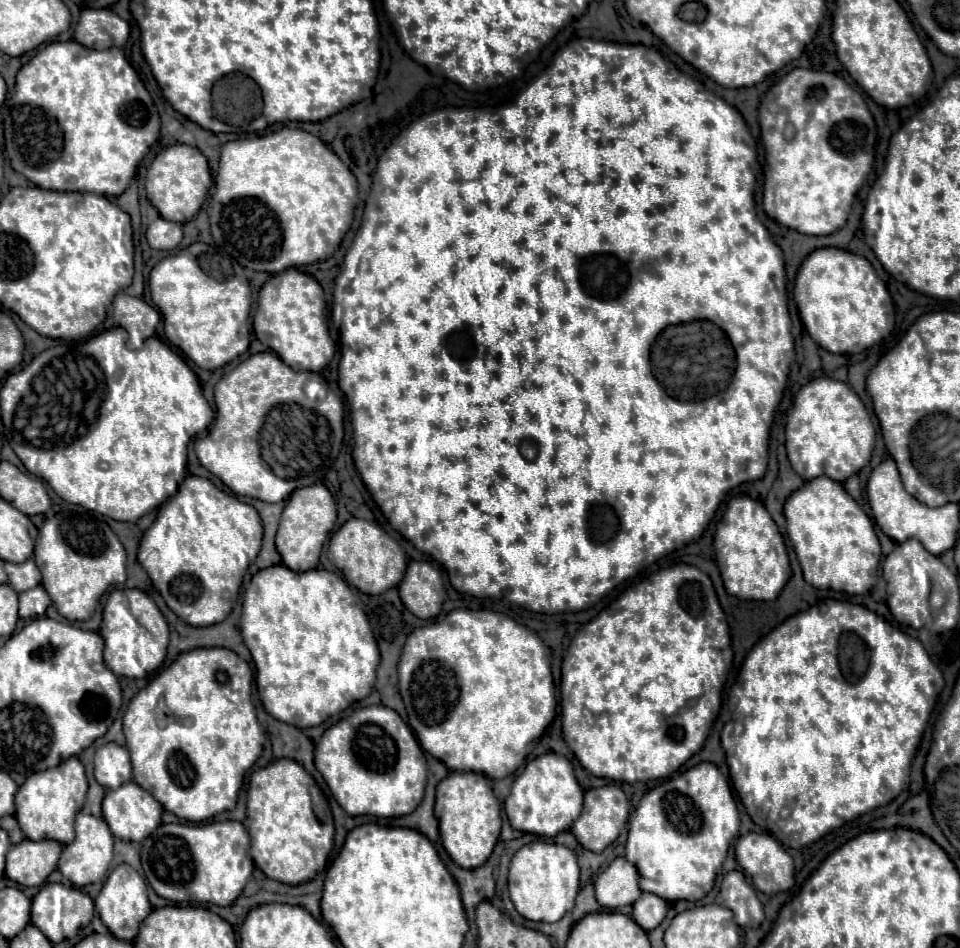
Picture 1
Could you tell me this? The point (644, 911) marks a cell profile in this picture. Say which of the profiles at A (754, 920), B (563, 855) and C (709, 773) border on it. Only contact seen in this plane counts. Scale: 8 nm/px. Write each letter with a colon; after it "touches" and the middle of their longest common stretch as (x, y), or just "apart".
A: apart
B: apart
C: touches (657, 895)

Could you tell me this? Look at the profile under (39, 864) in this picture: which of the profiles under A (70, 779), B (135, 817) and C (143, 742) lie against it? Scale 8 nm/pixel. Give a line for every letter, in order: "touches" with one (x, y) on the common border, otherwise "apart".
A: touches (44, 839)
B: apart
C: apart

